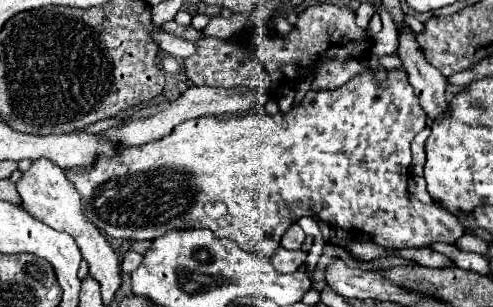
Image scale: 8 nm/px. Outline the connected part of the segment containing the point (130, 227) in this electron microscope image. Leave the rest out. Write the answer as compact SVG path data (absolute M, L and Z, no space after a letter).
M367 68L363 72L359 72L357 76L353 76L347 84L339 86L337 90L309 90L305 94L305 98L291 108L287 114L277 112L275 116L271 114L245 114L245 116L203 116L203 118L193 118L187 120L183 124L179 124L175 128L175 132L167 134L161 140L155 140L151 144L143 144L139 148L125 148L119 156L115 158L99 158L93 166L91 172L67 172L67 178L75 184L75 188L81 192L83 196L83 204L85 204L85 214L87 218L101 228L107 236L111 238L119 238L119 240L155 240L171 230L187 230L187 228L209 228L217 238L229 238L233 242L239 244L239 248L249 250L249 252L257 252L263 254L267 258L273 258L277 248L279 248L279 240L285 234L285 230L299 218L309 216L317 222L325 222L329 226L337 226L351 232L361 232L361 234L369 234L373 236L373 242L383 246L383 248L391 248L391 250L399 250L399 248L427 248L433 242L445 242L445 244L455 244L465 230L461 228L461 224L457 222L455 216L451 216L449 212L441 210L439 206L427 206L419 200L413 200L413 196L407 192L407 180L409 180L409 164L411 164L411 150L409 144L415 138L417 132L421 132L425 128L425 112L419 106L419 98L415 96L409 80L407 80L407 72L403 68L395 68L395 70L387 70L387 76L381 84L373 82L373 72Z

